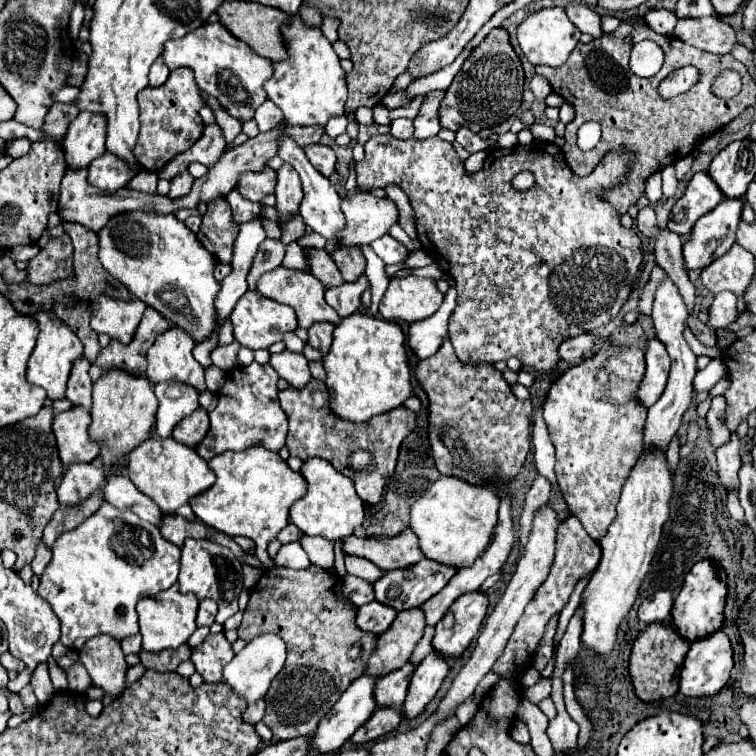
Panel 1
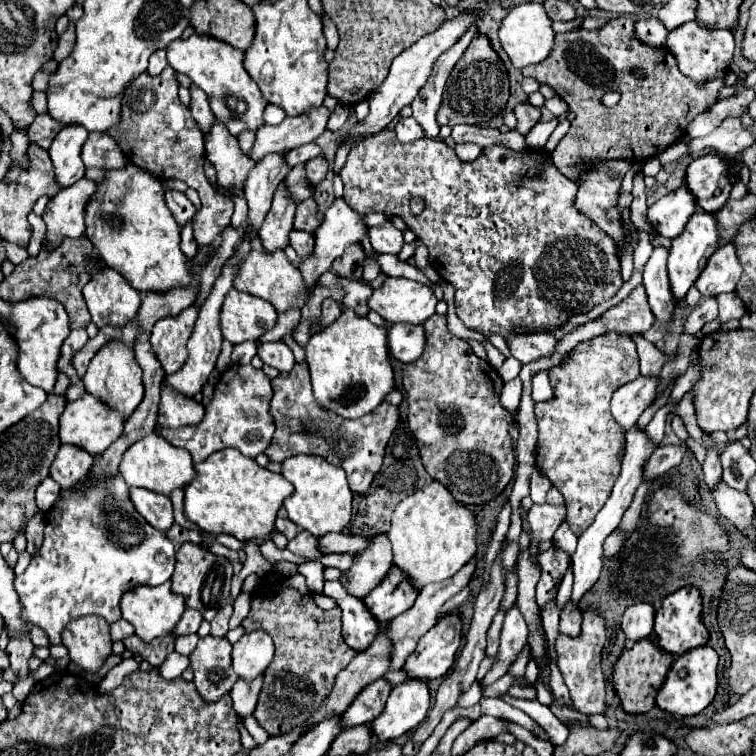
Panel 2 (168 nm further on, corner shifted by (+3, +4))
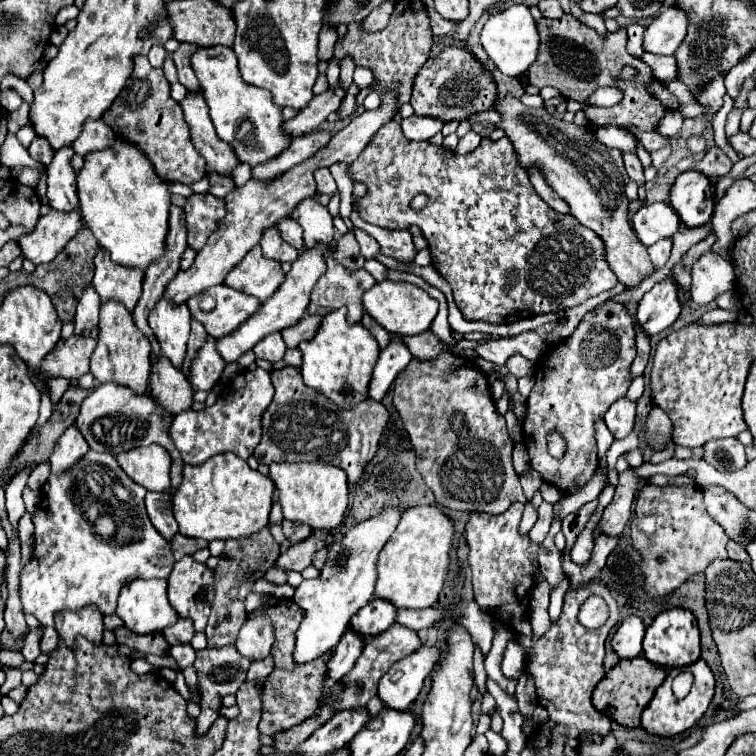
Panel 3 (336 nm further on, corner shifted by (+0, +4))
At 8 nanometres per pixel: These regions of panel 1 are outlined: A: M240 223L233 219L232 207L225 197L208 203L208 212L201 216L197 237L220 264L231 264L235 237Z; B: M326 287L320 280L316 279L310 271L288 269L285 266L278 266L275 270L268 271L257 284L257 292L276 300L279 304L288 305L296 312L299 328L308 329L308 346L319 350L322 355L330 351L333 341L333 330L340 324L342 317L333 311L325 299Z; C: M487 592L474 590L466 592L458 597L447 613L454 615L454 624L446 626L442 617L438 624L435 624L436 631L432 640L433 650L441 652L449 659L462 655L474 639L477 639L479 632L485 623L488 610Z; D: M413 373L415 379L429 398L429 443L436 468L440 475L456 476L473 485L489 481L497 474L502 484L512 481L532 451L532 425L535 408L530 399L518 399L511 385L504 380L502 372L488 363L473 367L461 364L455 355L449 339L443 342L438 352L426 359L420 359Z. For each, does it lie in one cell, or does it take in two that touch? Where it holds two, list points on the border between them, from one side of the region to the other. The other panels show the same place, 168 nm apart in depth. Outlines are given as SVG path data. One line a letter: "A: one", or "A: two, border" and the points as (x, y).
A: one
B: two, border (334, 326), (327, 321), (320, 321), (314, 323), (308, 329)
C: one
D: one

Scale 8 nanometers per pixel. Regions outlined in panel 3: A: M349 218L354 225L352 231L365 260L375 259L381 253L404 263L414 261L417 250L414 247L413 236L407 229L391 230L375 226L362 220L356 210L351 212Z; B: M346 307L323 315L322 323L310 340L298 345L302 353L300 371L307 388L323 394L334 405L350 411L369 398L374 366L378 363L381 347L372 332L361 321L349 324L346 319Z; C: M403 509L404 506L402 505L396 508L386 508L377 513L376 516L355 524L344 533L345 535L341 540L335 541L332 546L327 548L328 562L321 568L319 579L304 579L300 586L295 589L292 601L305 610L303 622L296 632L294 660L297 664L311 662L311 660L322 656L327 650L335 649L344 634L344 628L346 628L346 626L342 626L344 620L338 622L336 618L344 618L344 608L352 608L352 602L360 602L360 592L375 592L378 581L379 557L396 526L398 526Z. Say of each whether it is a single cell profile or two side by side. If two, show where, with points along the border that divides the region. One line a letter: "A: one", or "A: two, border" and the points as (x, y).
A: two, border (354, 227), (365, 231), (378, 244), (381, 252)
B: one
C: one

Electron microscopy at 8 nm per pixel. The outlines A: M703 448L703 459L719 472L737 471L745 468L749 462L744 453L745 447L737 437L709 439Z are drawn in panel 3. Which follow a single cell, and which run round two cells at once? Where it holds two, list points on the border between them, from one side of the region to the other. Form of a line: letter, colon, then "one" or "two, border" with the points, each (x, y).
A: one

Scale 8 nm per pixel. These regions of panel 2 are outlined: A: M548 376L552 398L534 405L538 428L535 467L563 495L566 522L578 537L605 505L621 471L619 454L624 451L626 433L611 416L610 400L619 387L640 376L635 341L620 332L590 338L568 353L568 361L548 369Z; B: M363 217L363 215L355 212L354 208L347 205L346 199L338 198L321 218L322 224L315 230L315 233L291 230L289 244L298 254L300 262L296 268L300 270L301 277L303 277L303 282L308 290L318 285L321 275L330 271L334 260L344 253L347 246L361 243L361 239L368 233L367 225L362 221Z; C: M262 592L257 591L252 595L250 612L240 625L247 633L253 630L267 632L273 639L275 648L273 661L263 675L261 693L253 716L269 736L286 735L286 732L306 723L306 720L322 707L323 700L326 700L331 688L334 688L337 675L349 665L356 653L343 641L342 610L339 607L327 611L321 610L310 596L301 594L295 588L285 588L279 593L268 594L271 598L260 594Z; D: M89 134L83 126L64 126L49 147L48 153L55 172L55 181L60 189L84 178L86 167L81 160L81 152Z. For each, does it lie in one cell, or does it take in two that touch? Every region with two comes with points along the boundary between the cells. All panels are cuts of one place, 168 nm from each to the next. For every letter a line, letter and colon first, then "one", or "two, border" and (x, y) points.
A: one
B: two, border (313, 233), (314, 243), (312, 249), (305, 258), (300, 259)
C: one
D: one

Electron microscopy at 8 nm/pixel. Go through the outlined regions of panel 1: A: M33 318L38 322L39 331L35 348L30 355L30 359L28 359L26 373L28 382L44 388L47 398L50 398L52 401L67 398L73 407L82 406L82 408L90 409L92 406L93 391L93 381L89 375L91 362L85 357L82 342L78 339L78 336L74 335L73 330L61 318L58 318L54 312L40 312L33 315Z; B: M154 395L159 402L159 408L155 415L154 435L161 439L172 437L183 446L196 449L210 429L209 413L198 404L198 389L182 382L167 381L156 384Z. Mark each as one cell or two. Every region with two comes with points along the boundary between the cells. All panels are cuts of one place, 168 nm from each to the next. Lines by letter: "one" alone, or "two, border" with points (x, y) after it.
A: two, border (84, 357), (78, 359), (71, 367), (65, 389), (66, 397)
B: two, border (199, 407), (187, 415), (171, 431), (171, 436)

